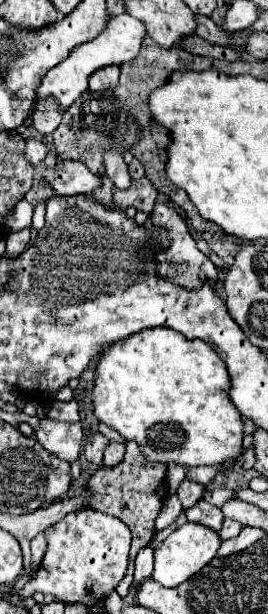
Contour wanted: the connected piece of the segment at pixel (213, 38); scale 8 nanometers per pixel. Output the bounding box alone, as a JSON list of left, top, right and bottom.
[195,16,229,46]

